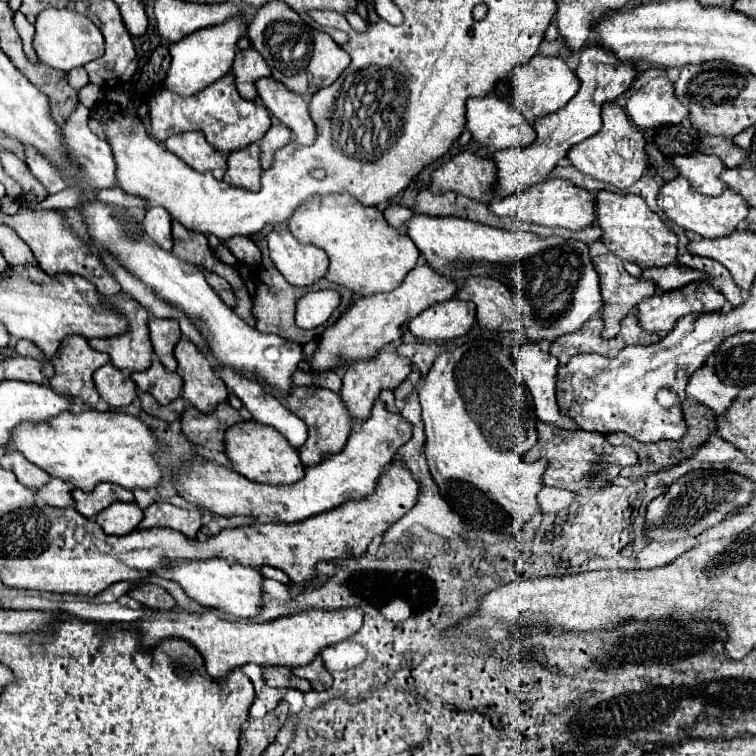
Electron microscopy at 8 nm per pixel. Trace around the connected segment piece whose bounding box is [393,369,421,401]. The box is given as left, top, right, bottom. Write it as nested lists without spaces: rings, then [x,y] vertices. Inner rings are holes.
[[[413,369],[411,375],[409,375],[409,377],[407,377],[407,379],[405,379],[405,381],[403,381],[395,391],[393,391],[393,393],[395,393],[395,399],[397,399],[397,401],[403,401],[403,399],[405,399],[405,397],[415,389],[415,385],[419,383],[419,377],[421,377],[419,371]]]

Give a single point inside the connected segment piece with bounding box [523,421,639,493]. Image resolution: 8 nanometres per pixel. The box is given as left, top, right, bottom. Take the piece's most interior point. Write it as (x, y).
(578, 460)

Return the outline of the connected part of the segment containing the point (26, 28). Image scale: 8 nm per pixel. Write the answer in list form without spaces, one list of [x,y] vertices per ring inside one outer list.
[[[19,10],[14,13],[13,21],[14,21],[15,28],[17,29],[17,32],[19,33],[22,39],[23,50],[26,57],[32,63],[38,62],[38,57],[32,46],[32,41],[35,32],[34,25],[29,23],[25,15],[23,15],[23,13],[21,13]]]

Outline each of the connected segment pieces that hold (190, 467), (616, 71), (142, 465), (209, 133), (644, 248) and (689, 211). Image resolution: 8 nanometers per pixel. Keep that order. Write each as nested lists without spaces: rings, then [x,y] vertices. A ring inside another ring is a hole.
[[[381,399],[375,401],[371,417],[363,421],[351,435],[341,453],[325,457],[319,465],[305,467],[303,479],[291,485],[259,485],[237,471],[219,465],[205,457],[183,461],[181,471],[173,475],[173,487],[183,499],[197,503],[215,515],[245,515],[245,517],[269,517],[279,523],[299,523],[319,513],[331,511],[343,505],[347,499],[363,499],[375,493],[377,479],[391,463],[397,449],[411,439],[411,425],[401,419],[399,413],[389,413]]]
[[[593,43],[583,47],[579,57],[579,67],[575,69],[575,75],[579,77],[579,93],[559,111],[539,117],[535,121],[535,141],[529,147],[523,149],[501,149],[495,153],[495,165],[497,165],[497,197],[507,197],[511,193],[523,191],[533,187],[535,183],[547,179],[547,175],[553,171],[559,159],[567,155],[567,151],[581,143],[583,139],[595,135],[601,129],[601,107],[609,101],[615,101],[621,93],[625,93],[631,85],[631,81],[637,75],[635,63],[623,63],[613,53],[609,53],[605,47]]]
[[[89,409],[79,413],[63,411],[63,415],[55,415],[55,419],[47,419],[47,423],[37,423],[35,427],[31,427],[31,423],[21,423],[19,427],[15,427],[15,433],[11,433],[11,443],[5,449],[23,453],[27,461],[41,467],[51,477],[63,479],[81,491],[91,491],[97,483],[103,483],[103,481],[115,483],[127,489],[157,487],[161,483],[161,469],[155,461],[155,449],[157,449],[155,445],[157,445],[155,435],[147,429],[147,425],[141,419],[115,413],[115,411],[99,413]]]
[[[227,73],[217,83],[205,87],[193,97],[179,97],[163,87],[155,89],[149,99],[149,115],[151,115],[151,133],[157,141],[165,141],[175,133],[203,131],[209,145],[213,145],[225,155],[245,149],[251,143],[259,143],[271,125],[265,107],[259,107],[257,101],[247,101],[237,93],[231,73]]]
[[[609,191],[595,193],[597,197],[597,227],[603,229],[605,247],[623,261],[631,261],[641,269],[667,267],[677,261],[677,235],[653,213],[639,195],[617,195]]]
[[[677,177],[669,183],[665,183],[661,187],[661,193],[657,197],[659,207],[665,211],[665,215],[675,221],[679,227],[685,227],[687,231],[693,231],[701,237],[707,239],[717,239],[717,237],[725,237],[729,233],[733,233],[737,229],[737,225],[747,219],[749,213],[749,205],[747,201],[741,199],[741,195],[737,195],[731,189],[725,189],[721,193],[721,197],[707,197],[707,195],[699,195],[685,179]]]

